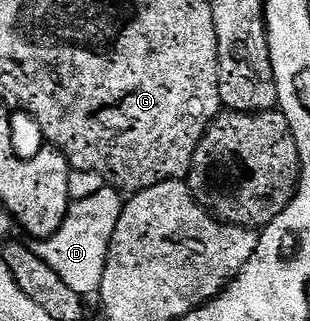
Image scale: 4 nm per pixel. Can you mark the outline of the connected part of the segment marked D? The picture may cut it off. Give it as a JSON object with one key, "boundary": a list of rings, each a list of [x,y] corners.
{"boundary":[[[114,186],[97,190],[97,194],[89,198],[74,201],[68,207],[67,217],[61,222],[57,234],[34,245],[36,254],[49,266],[53,266],[57,274],[61,274],[63,281],[69,285],[69,290],[77,290],[81,297],[90,297],[90,292],[91,295],[98,293],[101,278],[105,274],[105,262],[113,230],[117,230],[117,222],[123,213],[124,203],[120,189]]]}

